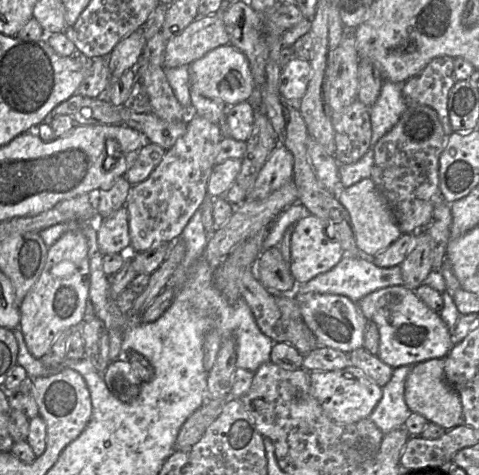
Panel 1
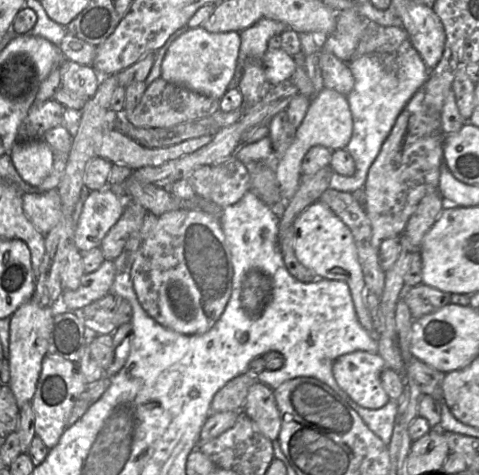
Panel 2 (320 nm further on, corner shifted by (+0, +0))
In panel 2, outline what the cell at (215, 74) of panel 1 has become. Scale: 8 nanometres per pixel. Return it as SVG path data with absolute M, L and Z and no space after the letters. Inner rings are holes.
M202 27L189 29L169 47L161 64L161 78L209 98L220 100L235 75L241 44L240 32L210 33Z

